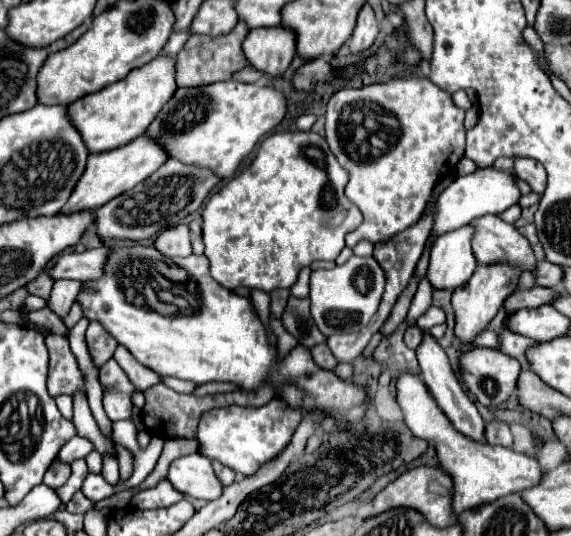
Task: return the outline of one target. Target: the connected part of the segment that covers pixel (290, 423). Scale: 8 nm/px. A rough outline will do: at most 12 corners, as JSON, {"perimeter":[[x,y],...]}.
{"perimeter":[[281,398],[201,414],[197,452],[251,476],[303,414]]}

